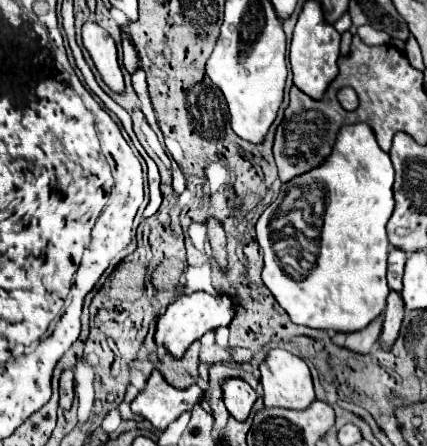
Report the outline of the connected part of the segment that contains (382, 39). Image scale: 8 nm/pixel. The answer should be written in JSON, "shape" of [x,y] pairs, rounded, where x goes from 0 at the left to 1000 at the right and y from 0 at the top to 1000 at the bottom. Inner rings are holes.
{"shape":[[[843,56],[838,61],[838,78],[862,101],[904,101],[904,96],[913,96],[913,78],[904,78],[899,70],[871,65],[867,56]]]}

